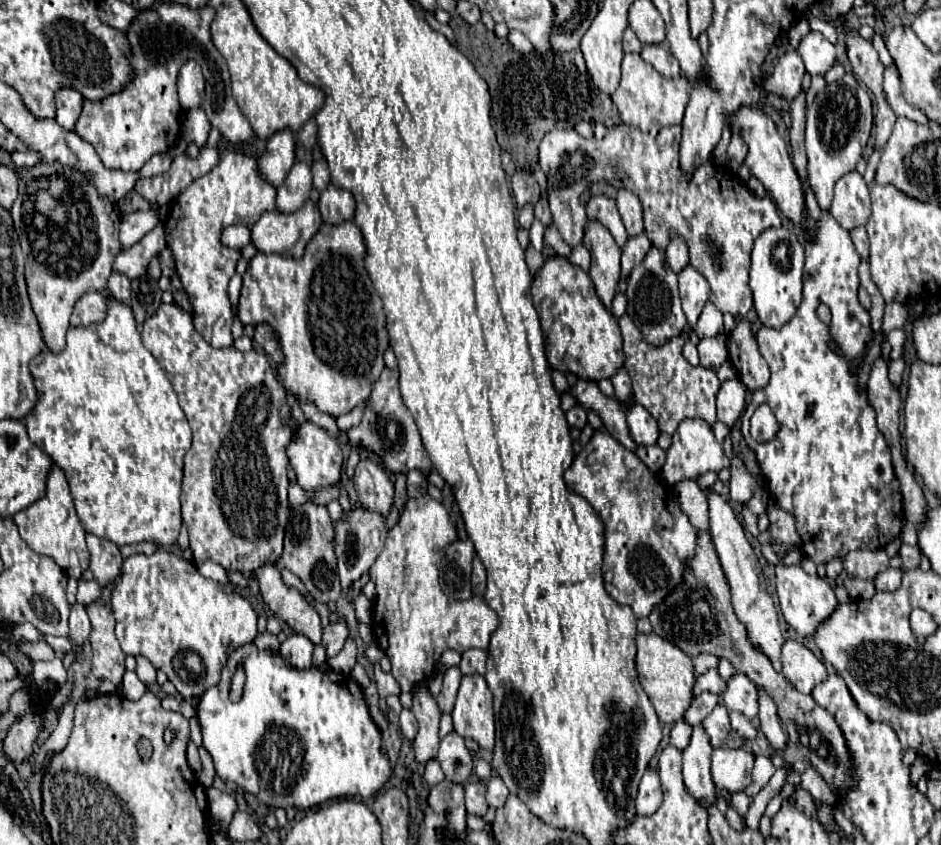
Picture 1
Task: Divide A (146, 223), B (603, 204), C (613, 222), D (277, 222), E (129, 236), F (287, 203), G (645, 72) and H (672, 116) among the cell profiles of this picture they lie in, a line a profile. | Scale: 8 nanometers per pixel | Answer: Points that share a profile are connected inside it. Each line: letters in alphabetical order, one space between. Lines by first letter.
A E
B C
D
F
G H

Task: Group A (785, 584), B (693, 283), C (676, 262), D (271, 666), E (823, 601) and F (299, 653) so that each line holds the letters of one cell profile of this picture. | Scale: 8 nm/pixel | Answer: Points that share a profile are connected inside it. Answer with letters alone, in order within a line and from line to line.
A E
B
C
D
F

